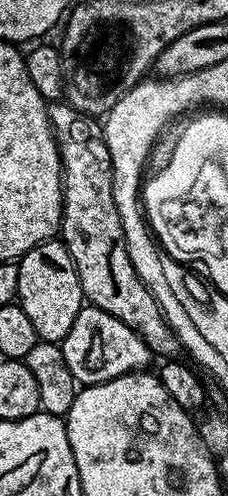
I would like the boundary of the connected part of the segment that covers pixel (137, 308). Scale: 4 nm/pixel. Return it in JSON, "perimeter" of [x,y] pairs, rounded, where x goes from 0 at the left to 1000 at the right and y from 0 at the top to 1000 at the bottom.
{"perimeter":[[[294,204],[215,206],[206,218],[263,302],[281,381],[281,425],[263,431],[254,474],[325,526],[373,605],[482,631],[482,639],[518,639],[535,655],[570,655],[671,718],[719,728],[785,726],[798,716],[789,683],[719,645],[719,627],[675,591],[658,591],[623,558],[605,558],[570,526],[535,438],[491,387],[491,319],[456,282],[443,242],[368,232]]]}

